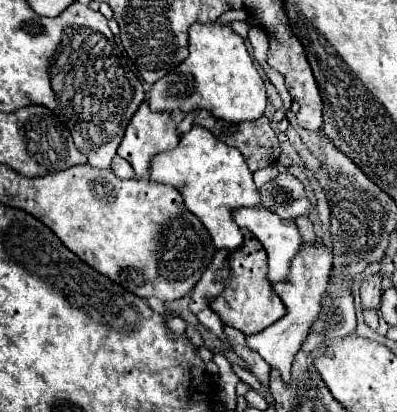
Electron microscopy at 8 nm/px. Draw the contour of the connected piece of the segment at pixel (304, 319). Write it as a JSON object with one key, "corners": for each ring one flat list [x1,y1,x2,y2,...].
{"corners":[[304,243,304,247,300,247,300,251,296,253,296,259,292,259,292,271,288,271,288,283,274,285,274,291,286,305,286,315,280,321,266,327,264,331,246,337,248,347,258,351,258,355,272,369,278,369,286,383,290,383,292,359,298,353,302,341,306,339,318,313,322,311,322,295,330,279,330,269,332,269,332,251,322,243]]}

